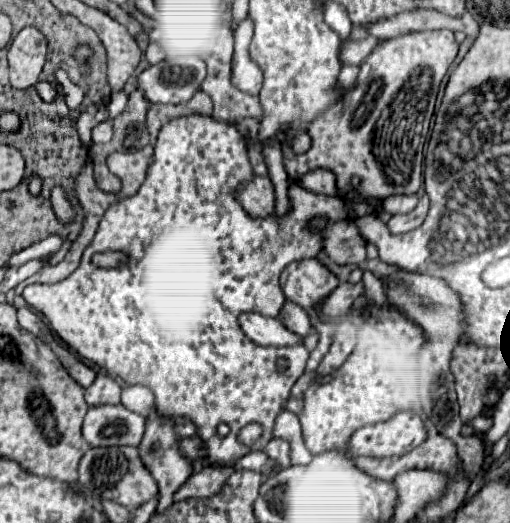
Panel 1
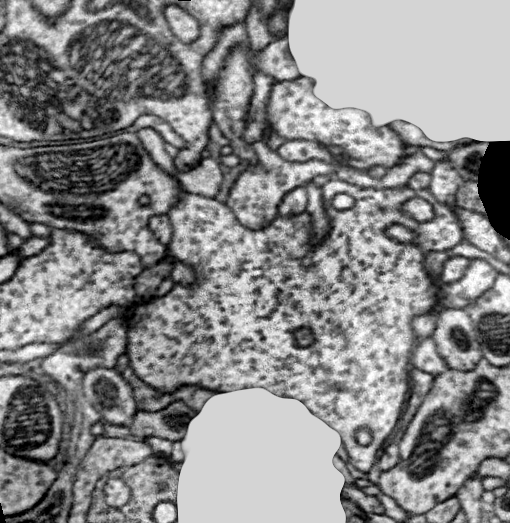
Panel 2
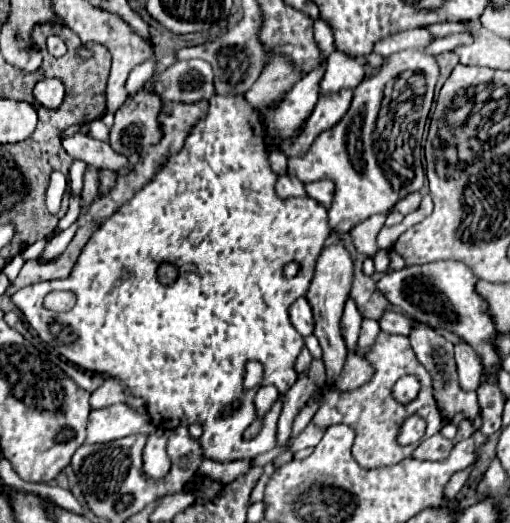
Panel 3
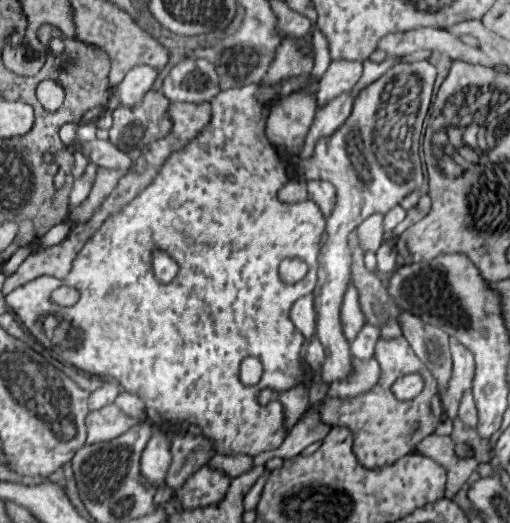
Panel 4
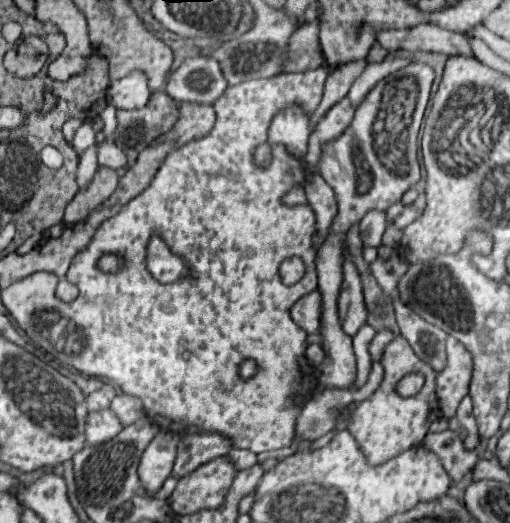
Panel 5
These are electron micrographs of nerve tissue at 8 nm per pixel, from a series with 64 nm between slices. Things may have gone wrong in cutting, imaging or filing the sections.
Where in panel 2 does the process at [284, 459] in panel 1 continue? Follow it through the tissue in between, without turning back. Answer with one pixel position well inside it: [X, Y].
[420, 180]

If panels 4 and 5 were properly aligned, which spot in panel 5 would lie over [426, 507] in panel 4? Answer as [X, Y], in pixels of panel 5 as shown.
[426, 507]

